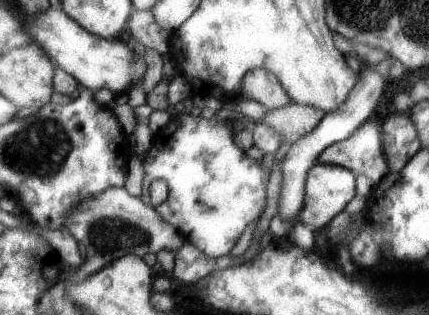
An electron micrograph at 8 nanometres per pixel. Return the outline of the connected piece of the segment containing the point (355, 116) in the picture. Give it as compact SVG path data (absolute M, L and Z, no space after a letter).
M369 64L364 70L359 71L358 80L356 81L356 84L352 86L351 92L347 94L347 100L343 102L343 105L340 105L339 109L336 109L335 111L324 113L324 116L308 134L302 135L290 145L289 150L284 155L280 164L281 190L277 207L277 214L280 214L284 219L291 219L291 225L288 232L294 222L298 221L295 218L295 214L302 206L306 171L312 165L316 164L316 157L324 148L336 141L348 138L350 134L354 132L355 128L358 128L364 121L372 118L373 108L378 102L380 94L384 92L385 85L386 78L382 77L382 75L374 70L374 66Z

